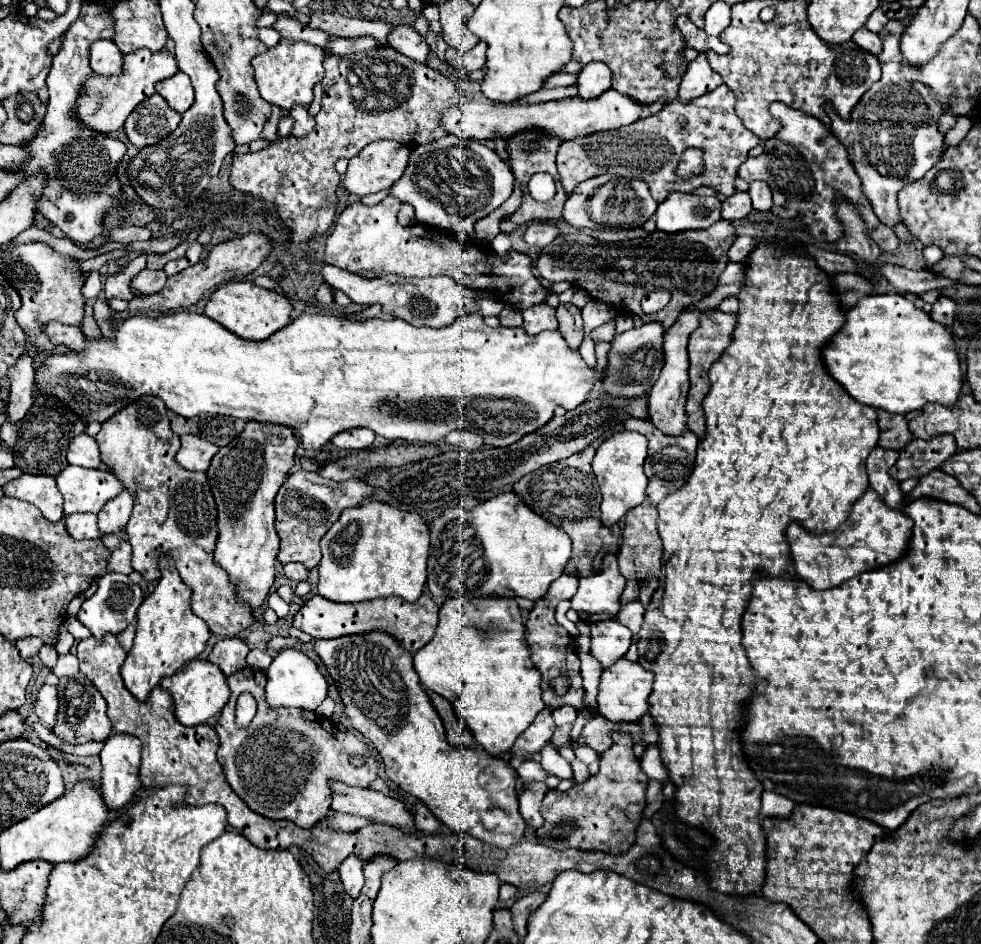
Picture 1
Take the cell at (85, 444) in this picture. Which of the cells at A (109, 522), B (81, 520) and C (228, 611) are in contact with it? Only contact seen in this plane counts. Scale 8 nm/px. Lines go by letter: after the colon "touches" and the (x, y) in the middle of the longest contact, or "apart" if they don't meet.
A: apart
B: apart
C: touches (99, 449)

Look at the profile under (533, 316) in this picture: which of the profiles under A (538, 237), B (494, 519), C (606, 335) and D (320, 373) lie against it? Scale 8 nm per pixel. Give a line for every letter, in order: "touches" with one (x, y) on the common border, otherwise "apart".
A: apart
B: apart
C: apart
D: touches (537, 333)

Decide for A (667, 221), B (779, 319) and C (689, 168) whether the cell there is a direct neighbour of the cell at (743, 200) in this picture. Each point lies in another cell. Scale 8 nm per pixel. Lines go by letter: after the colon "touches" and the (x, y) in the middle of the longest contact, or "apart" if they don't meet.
A: touches (720, 210)
B: apart
C: apart

